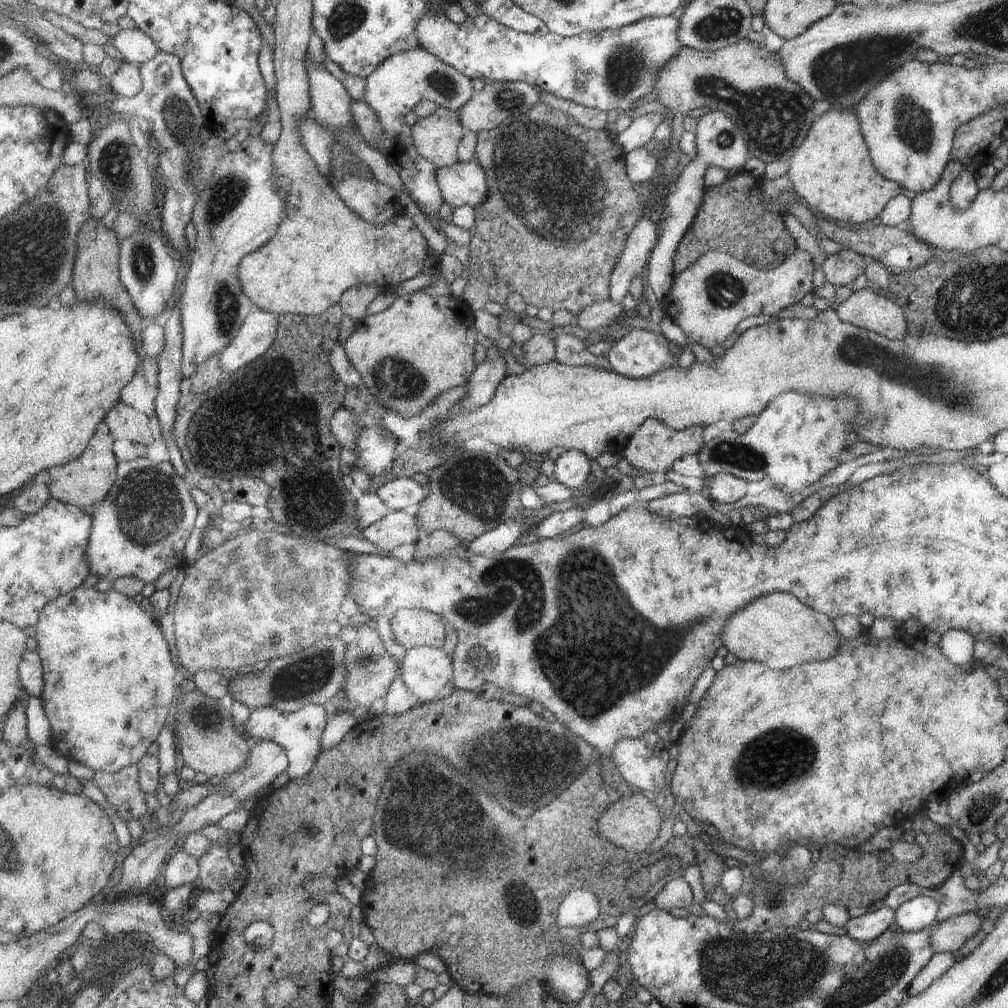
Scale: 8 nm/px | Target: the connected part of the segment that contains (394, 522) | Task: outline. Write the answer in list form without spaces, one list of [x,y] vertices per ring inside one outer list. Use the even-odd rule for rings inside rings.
[[[406,511],[391,512],[385,519],[377,521],[375,524],[368,526],[362,534],[364,538],[368,539],[377,549],[385,552],[391,552],[403,544],[417,544],[422,534],[421,527],[419,526],[419,518],[417,515],[409,515]]]

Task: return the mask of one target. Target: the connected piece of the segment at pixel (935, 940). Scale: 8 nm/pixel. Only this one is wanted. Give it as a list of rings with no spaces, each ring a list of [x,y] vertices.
[[[969,911],[968,913],[961,913],[960,915],[955,915],[945,920],[939,921],[933,928],[930,930],[929,940],[932,946],[932,951],[934,953],[947,953],[950,951],[957,951],[957,949],[965,942],[968,938],[971,938],[975,932],[979,932],[979,928],[981,928],[981,922],[983,918],[987,918],[987,916],[980,917],[975,913],[975,911]]]

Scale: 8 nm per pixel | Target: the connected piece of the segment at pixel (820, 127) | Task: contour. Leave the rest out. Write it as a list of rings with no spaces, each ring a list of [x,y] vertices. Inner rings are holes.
[[[831,107],[817,116],[787,164],[785,176],[791,181],[795,195],[817,217],[831,221],[863,224],[873,220],[887,201],[901,192],[901,186],[883,178],[873,168],[851,109]]]

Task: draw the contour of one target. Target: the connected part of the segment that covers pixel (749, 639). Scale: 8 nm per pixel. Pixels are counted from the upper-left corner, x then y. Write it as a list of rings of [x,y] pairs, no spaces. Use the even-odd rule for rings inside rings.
[[[789,593],[765,595],[733,613],[721,634],[725,648],[738,660],[763,663],[775,670],[830,659],[837,652],[840,638],[824,614],[805,606]]]

